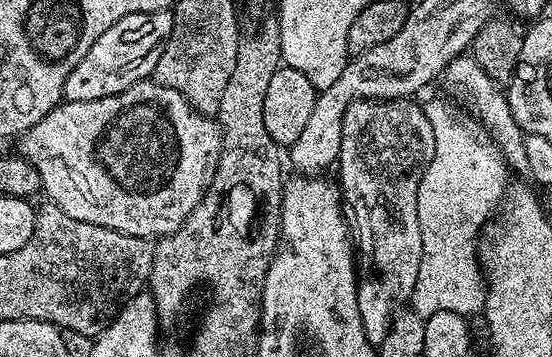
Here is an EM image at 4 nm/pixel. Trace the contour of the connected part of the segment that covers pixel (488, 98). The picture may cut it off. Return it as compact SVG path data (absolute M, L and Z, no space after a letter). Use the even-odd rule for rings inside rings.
M463 55L457 57L452 63L448 63L444 70L444 81L445 77L453 91L459 93L470 104L471 111L482 120L483 125L490 132L492 137L490 139L502 154L507 166L513 172L515 169L520 175L528 174L528 153L524 151L526 134L516 123L516 119L512 119L512 111L503 86L497 81L488 79L488 75L484 75L484 67L476 63L473 55Z

